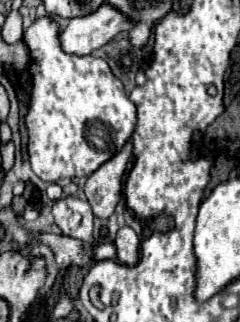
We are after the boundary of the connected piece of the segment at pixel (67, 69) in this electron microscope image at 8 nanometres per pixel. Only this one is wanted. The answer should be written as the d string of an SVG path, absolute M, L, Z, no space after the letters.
M36 19L24 29L22 41L30 53L28 73L32 77L32 93L26 129L34 173L46 183L92 175L130 139L136 125L136 107L128 99L122 81L110 71L104 59L92 55L80 57L62 49L56 19Z

